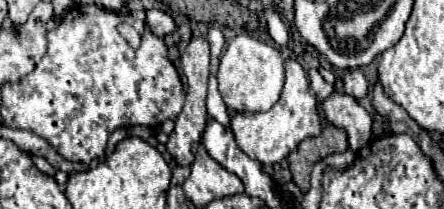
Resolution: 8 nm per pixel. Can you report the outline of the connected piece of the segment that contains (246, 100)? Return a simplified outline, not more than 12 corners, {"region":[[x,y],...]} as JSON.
{"region":[[247,32],[221,56],[219,94],[235,112],[269,110],[281,52]]}

